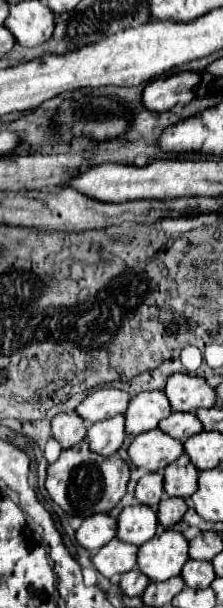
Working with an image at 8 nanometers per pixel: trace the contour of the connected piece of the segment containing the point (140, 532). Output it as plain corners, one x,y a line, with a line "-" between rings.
144,503
126,507
118,517
118,539
138,547
150,541
156,529
158,529
158,515
152,507
146,507

